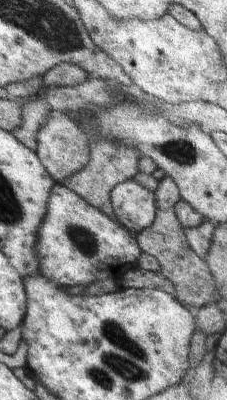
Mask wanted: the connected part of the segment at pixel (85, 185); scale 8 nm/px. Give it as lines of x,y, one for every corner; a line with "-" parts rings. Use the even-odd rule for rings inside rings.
108,139
92,141
89,145
89,160
85,164
84,169
80,169
76,175
70,175
61,184
64,187
68,187
70,191
74,191
76,195
80,195
92,207
100,209
112,221
119,223
118,218
114,215
114,211
112,211
111,191
119,183
133,179
134,175
139,172
137,170
137,162
140,158
138,149
122,147
118,141
108,141

